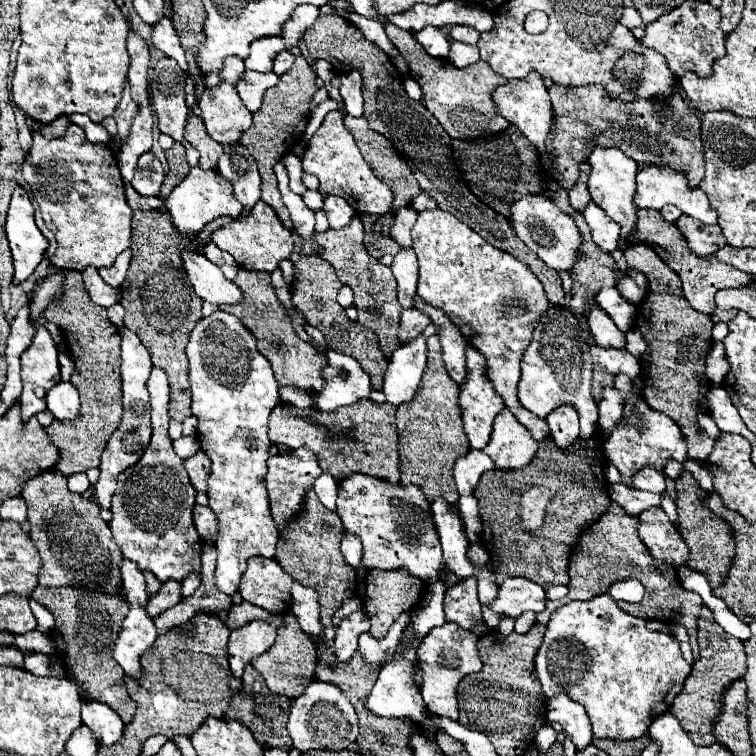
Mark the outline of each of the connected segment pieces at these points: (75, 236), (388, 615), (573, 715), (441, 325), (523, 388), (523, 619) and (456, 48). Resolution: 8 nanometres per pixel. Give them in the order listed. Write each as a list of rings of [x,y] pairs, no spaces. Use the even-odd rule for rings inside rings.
[[[68,125],[66,133],[56,139],[44,139],[40,133],[32,133],[32,145],[22,165],[22,175],[30,185],[30,193],[40,205],[46,227],[54,233],[58,249],[50,257],[50,265],[60,269],[84,271],[84,267],[110,267],[116,257],[130,247],[130,221],[132,209],[124,197],[124,183],[120,181],[116,155],[104,143],[90,143],[84,129]]]
[[[370,569],[366,575],[366,597],[364,597],[364,607],[370,615],[372,627],[370,635],[374,639],[384,639],[388,633],[390,625],[408,609],[420,603],[422,591],[426,589],[426,583],[414,575],[408,573],[408,569],[392,569],[392,571],[382,571],[382,569]]]
[[[560,693],[548,699],[546,703],[546,719],[550,723],[560,723],[564,733],[576,743],[576,749],[584,749],[592,743],[592,729],[586,709],[572,701],[568,695]]]
[[[416,295],[414,299],[414,307],[422,313],[426,313],[430,317],[430,321],[438,327],[436,335],[440,339],[440,345],[442,345],[442,355],[444,355],[444,363],[446,363],[446,371],[448,375],[460,383],[464,381],[464,349],[466,349],[466,339],[464,335],[460,333],[460,329],[448,319],[448,315],[442,311],[442,309],[436,309],[432,307],[430,303],[426,303],[424,299],[420,299]]]
[[[550,307],[534,331],[534,341],[522,359],[522,379],[518,383],[518,401],[538,417],[548,417],[560,405],[572,405],[580,415],[580,439],[590,439],[596,433],[598,407],[590,393],[592,367],[602,363],[612,374],[624,371],[628,377],[640,377],[640,363],[624,349],[600,349],[588,345],[588,333],[582,329],[570,309]]]
[[[528,611],[528,613],[522,613],[518,619],[516,619],[516,633],[526,633],[532,625],[536,623],[536,615],[532,613],[532,611]]]
[[[452,41],[448,59],[450,59],[452,65],[456,65],[456,67],[472,65],[472,63],[476,63],[476,61],[480,59],[478,47],[476,47],[476,45],[466,45],[466,43],[456,43],[456,41]]]

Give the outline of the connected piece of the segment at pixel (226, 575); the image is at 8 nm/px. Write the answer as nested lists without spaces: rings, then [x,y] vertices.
[[[214,311],[210,317],[198,321],[194,331],[190,333],[190,341],[186,345],[186,355],[190,359],[190,391],[192,391],[192,415],[198,419],[198,439],[202,451],[210,457],[210,477],[208,477],[208,499],[210,509],[216,513],[220,521],[216,551],[218,551],[218,567],[216,567],[216,587],[234,595],[239,590],[240,579],[246,571],[246,561],[254,555],[272,559],[278,543],[278,529],[270,515],[270,503],[266,495],[264,477],[268,473],[268,417],[270,411],[280,403],[278,383],[274,379],[270,363],[258,353],[256,339],[240,319],[226,311]]]

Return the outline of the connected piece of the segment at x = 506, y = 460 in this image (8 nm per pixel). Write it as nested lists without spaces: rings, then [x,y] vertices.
[[[504,409],[494,421],[492,439],[484,447],[484,453],[488,453],[498,469],[520,469],[532,461],[536,449],[538,441],[530,431],[520,425],[508,409]]]

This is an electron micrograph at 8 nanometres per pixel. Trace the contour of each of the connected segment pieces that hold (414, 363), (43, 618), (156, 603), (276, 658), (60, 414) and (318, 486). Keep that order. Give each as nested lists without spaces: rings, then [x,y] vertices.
[[[420,335],[408,345],[400,345],[390,355],[382,387],[388,403],[398,407],[414,399],[422,373],[426,369],[426,353],[426,339]]]
[[[30,599],[30,609],[34,613],[34,617],[38,619],[38,631],[40,633],[50,633],[50,629],[54,627],[54,617],[48,609],[44,609],[42,605],[38,605],[38,601]]]
[[[168,581],[160,587],[160,591],[154,595],[154,599],[150,597],[146,603],[146,613],[148,617],[158,617],[160,613],[164,613],[166,609],[174,607],[180,601],[180,589],[182,585],[176,585],[176,581]]]
[[[288,611],[284,615],[284,625],[278,629],[276,643],[268,651],[264,651],[260,657],[256,657],[252,661],[252,665],[262,673],[268,687],[272,689],[272,693],[280,693],[280,695],[286,695],[290,699],[296,699],[306,689],[306,685],[314,679],[316,647],[310,639],[310,635],[300,629],[298,619],[292,611]]]
[[[60,381],[46,393],[46,403],[48,409],[54,413],[58,421],[72,421],[78,415],[80,409],[80,399],[78,391],[72,383]]]
[[[324,473],[316,483],[314,483],[314,491],[316,495],[320,497],[320,501],[330,509],[330,511],[336,511],[336,481],[332,479],[332,475]]]

